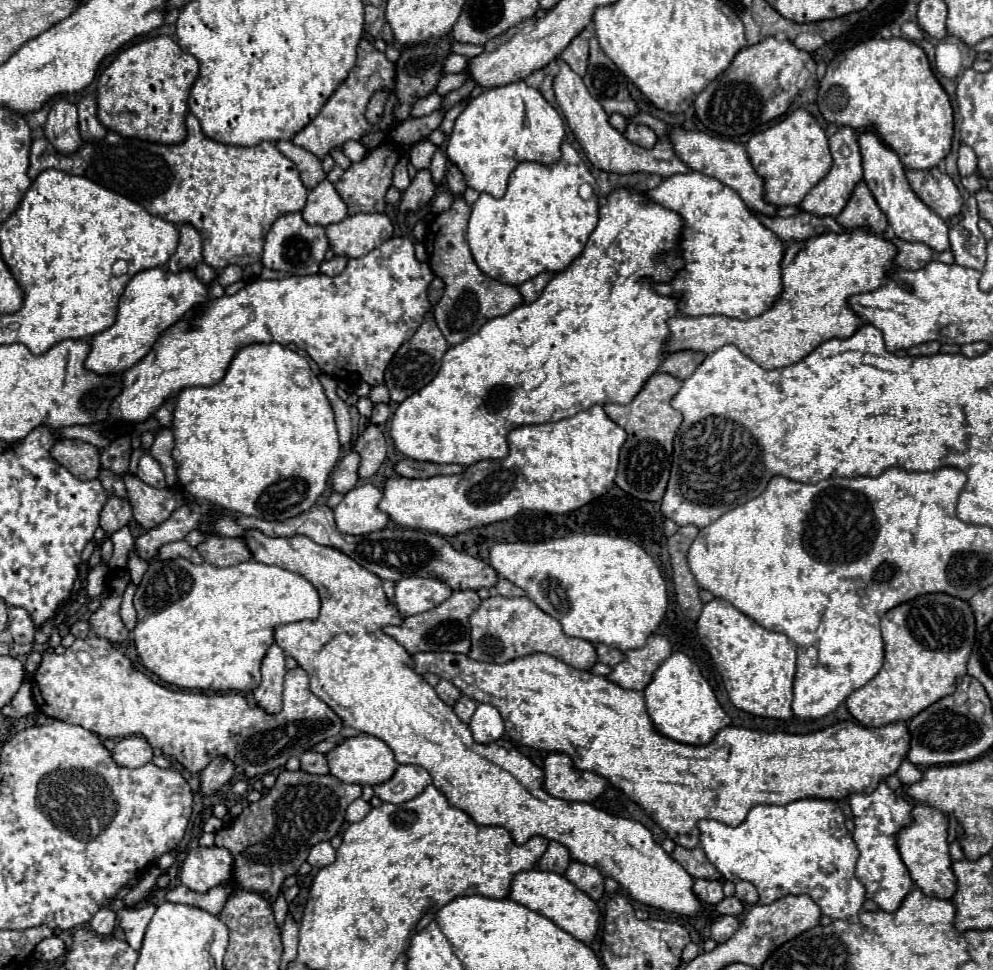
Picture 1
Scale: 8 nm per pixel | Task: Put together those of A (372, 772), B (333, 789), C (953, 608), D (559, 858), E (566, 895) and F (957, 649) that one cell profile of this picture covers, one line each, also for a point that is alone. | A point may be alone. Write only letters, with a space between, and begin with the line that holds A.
A
B
C F
D
E

